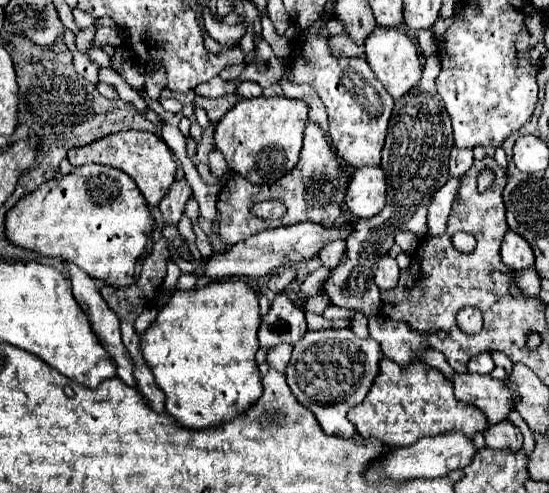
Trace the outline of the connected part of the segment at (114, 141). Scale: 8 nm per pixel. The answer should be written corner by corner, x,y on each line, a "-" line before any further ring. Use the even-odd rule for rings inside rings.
137,130
109,134
87,146
71,148
67,158
73,166
83,166
83,164
95,162
95,164
113,166
117,170
123,170
127,176
131,176
135,180
137,188
141,190
141,194
145,196
145,200
151,208
159,206
163,196
171,190
171,184
175,182
175,172
177,172
177,162
175,162
175,156
171,154
169,146
157,134
137,132

